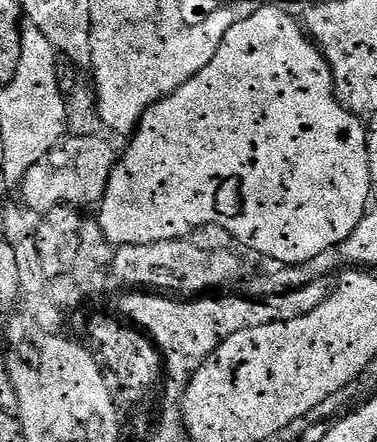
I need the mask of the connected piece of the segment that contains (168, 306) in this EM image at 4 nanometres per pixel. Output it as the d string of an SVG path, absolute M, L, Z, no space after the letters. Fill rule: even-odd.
M128 290L124 297L120 300L120 312L119 315L123 317L125 321L131 322L135 327L139 328L141 332L147 334L152 343L156 345L157 348L160 349L162 353L162 364L166 369L166 384L180 384L180 380L191 380L193 372L198 371L200 369L201 364L203 364L204 359L216 349L225 340L226 338L230 338L230 334L238 334L238 330L246 330L247 328L253 328L254 326L266 326L267 324L272 323L273 320L276 319L276 305L272 302L265 302L260 298L249 298L247 295L244 296L220 296L224 294L216 294L213 300L204 300L208 298L188 298L188 301L183 304L183 299L180 298L169 298L164 294L149 294L144 290Z

